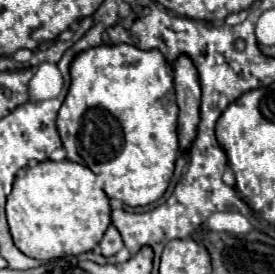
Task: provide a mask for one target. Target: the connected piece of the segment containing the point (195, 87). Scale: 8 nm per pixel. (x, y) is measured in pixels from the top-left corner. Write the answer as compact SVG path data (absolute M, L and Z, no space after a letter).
M178 56L174 68L174 86L176 86L176 98L178 98L178 138L180 148L186 150L190 142L196 138L196 128L200 122L200 84L198 84L198 72L192 60L188 56Z

